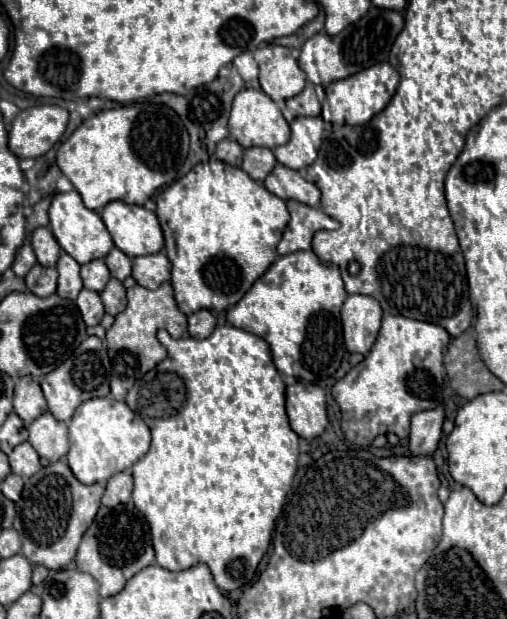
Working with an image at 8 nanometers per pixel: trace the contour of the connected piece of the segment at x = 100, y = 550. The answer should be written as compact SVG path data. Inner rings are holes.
M125 505L123 509L101 507L95 521L91 523L91 527L85 531L81 539L81 545L75 555L75 563L79 571L95 577L95 581L99 583L101 597L111 597L119 593L125 587L127 579L131 579L147 565L155 563L151 531L143 513L131 505Z

